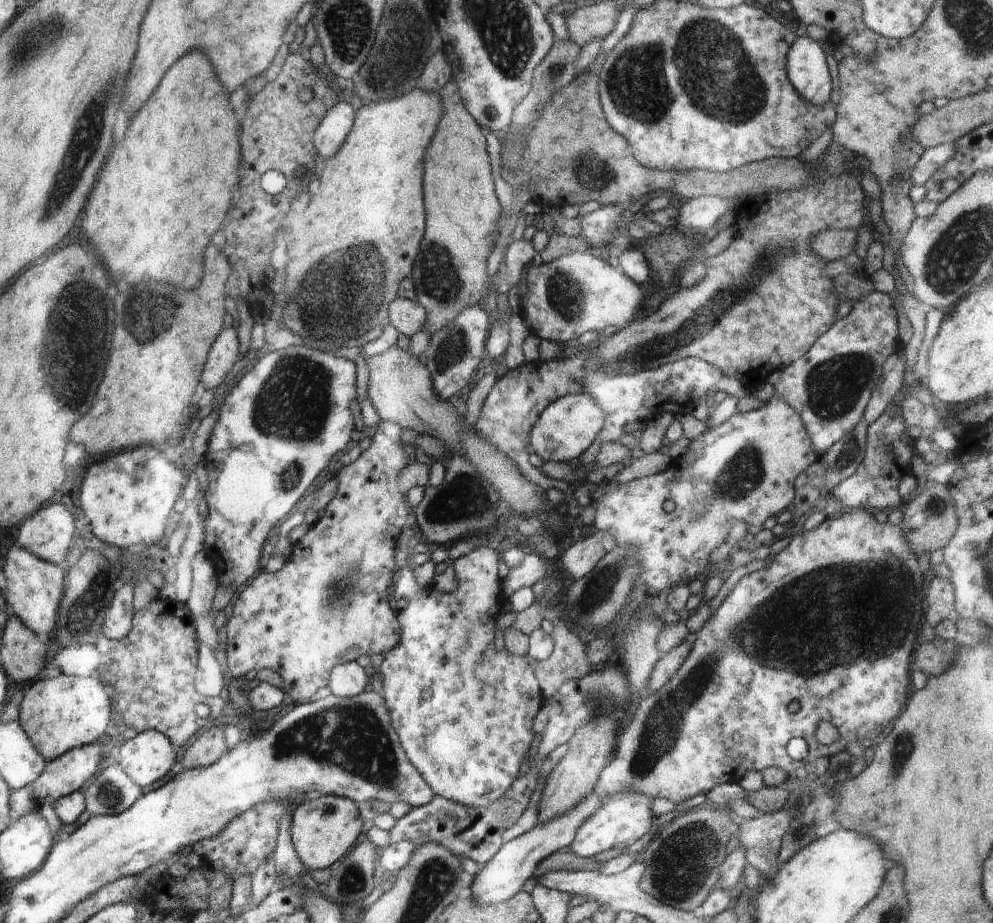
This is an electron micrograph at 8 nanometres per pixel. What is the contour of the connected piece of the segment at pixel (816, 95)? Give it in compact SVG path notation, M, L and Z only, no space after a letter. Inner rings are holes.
M797 38L787 56L788 79L800 100L811 107L831 100L832 77L825 49L810 38Z

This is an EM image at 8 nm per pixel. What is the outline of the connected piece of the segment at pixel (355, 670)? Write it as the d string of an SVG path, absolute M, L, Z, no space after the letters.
M348 662L334 666L327 686L330 686L333 696L345 698L365 692L369 682L369 669L364 670L356 662Z

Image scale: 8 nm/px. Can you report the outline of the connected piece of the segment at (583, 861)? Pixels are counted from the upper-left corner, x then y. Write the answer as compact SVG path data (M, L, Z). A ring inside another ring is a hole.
M554 852L547 858L544 858L540 865L537 866L534 875L531 877L531 881L527 882L523 887L523 890L531 893L532 882L536 881L536 878L544 876L548 870L574 870L579 871L593 871L597 867L597 864L592 860L585 857L579 858L574 852Z

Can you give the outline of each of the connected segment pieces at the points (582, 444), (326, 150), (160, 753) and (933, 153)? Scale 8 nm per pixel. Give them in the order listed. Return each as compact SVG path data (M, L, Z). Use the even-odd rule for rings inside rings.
M588 393L565 395L546 406L529 434L529 449L543 461L572 462L594 443L602 430L606 414Z
M347 102L337 103L325 114L313 134L313 143L322 158L332 158L352 130L354 108Z
M149 729L138 733L132 740L118 743L115 759L122 766L126 775L141 788L150 786L166 776L176 763L177 756L170 740L164 734Z
M944 144L931 147L926 150L924 155L914 164L910 180L913 185L924 185L930 176L942 169L956 154L956 145Z

